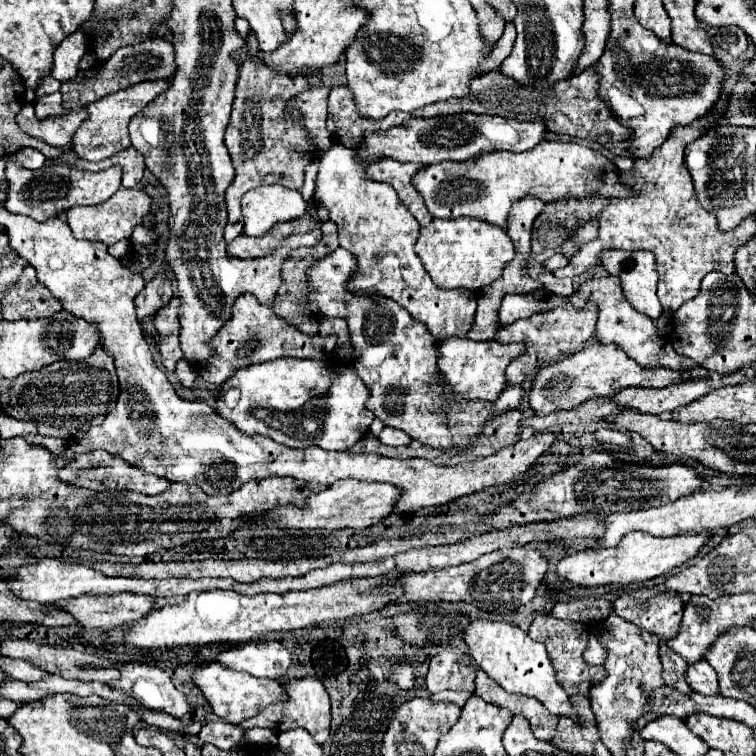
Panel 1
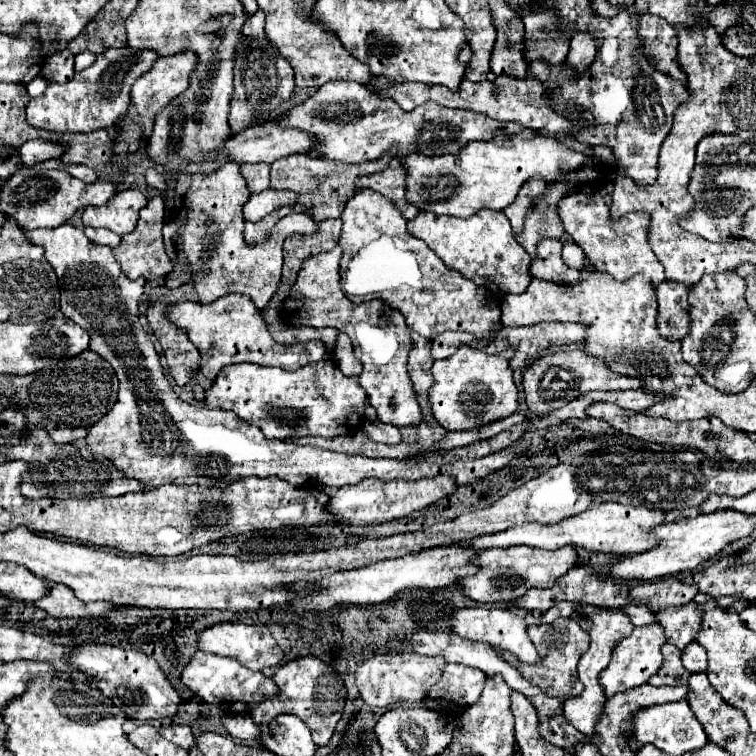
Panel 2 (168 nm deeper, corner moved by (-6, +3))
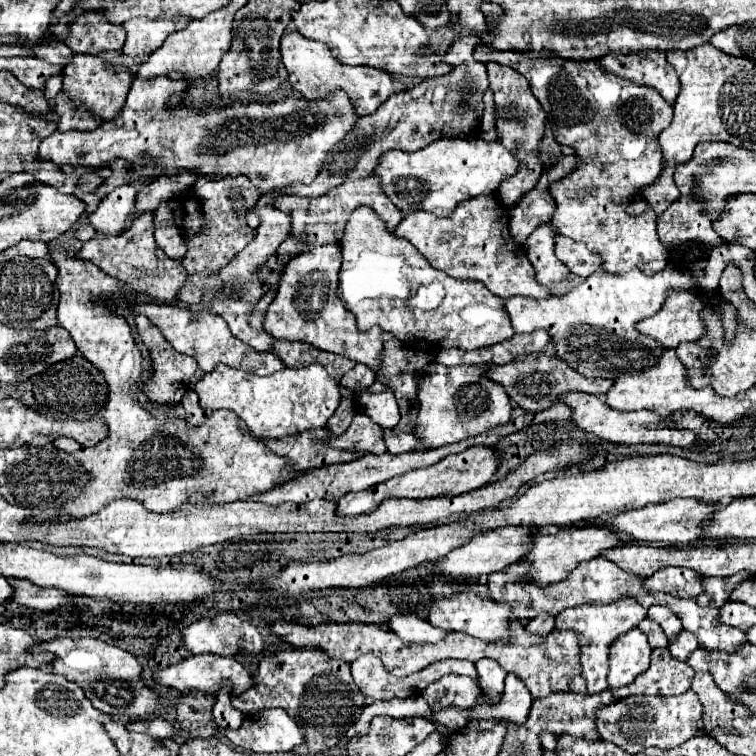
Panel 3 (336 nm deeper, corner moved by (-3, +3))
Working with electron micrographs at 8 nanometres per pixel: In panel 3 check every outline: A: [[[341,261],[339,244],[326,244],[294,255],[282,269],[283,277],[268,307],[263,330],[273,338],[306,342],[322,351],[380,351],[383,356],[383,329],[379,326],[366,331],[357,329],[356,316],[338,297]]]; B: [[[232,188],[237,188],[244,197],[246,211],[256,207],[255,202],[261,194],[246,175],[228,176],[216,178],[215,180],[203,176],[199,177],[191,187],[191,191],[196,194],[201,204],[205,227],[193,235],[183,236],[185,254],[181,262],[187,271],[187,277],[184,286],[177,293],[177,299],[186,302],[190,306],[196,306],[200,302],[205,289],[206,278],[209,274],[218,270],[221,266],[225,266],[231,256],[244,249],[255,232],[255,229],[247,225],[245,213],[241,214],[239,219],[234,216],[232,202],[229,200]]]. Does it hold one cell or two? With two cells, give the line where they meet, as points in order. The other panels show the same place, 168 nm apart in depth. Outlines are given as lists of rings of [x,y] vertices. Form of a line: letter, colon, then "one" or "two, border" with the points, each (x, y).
A: one
B: one

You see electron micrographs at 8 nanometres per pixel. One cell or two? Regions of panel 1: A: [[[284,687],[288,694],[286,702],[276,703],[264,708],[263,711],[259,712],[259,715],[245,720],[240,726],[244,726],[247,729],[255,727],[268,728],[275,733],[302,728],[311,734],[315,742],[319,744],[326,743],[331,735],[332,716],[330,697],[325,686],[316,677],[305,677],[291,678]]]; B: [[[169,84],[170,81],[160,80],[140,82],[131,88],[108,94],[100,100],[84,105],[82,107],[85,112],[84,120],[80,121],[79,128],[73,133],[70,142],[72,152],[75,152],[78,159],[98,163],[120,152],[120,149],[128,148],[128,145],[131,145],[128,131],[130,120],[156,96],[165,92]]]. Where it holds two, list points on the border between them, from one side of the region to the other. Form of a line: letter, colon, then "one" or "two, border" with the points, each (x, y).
A: one
B: one

